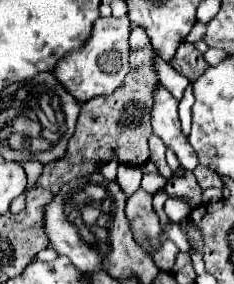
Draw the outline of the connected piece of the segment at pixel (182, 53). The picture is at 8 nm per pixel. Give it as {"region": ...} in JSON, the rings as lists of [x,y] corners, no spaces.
{"region":[[[183,42],[177,50],[177,56],[171,60],[171,66],[187,76],[191,82],[197,80],[197,76],[203,74],[203,70],[207,68],[207,62],[203,58],[203,54],[195,48],[195,44],[189,44],[189,42]]]}

